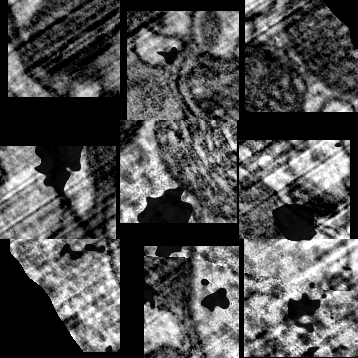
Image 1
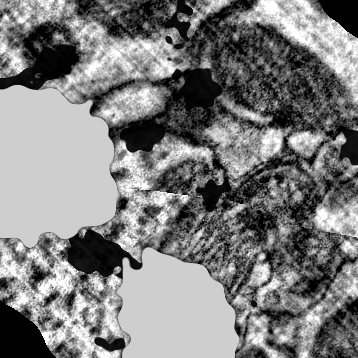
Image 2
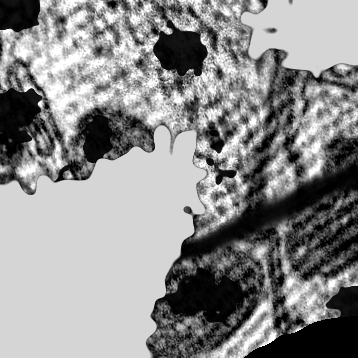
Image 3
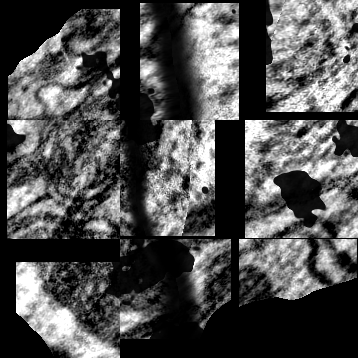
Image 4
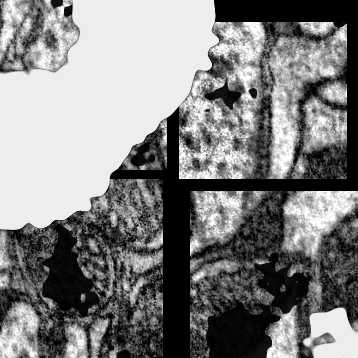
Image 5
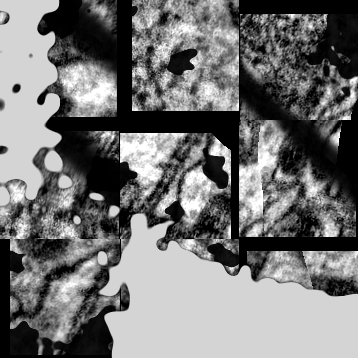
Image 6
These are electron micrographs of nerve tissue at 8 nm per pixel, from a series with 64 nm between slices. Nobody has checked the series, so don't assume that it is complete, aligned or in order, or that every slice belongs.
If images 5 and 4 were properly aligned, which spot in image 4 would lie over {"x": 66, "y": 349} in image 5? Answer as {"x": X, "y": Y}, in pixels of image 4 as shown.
{"x": 11, "y": 189}

